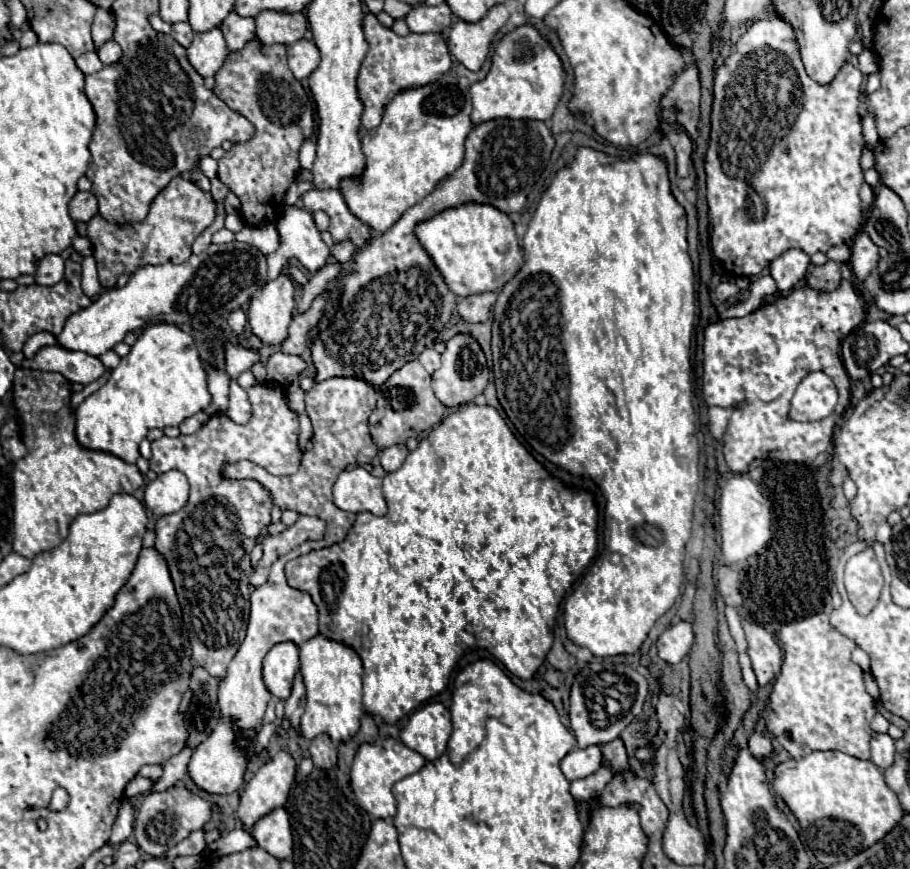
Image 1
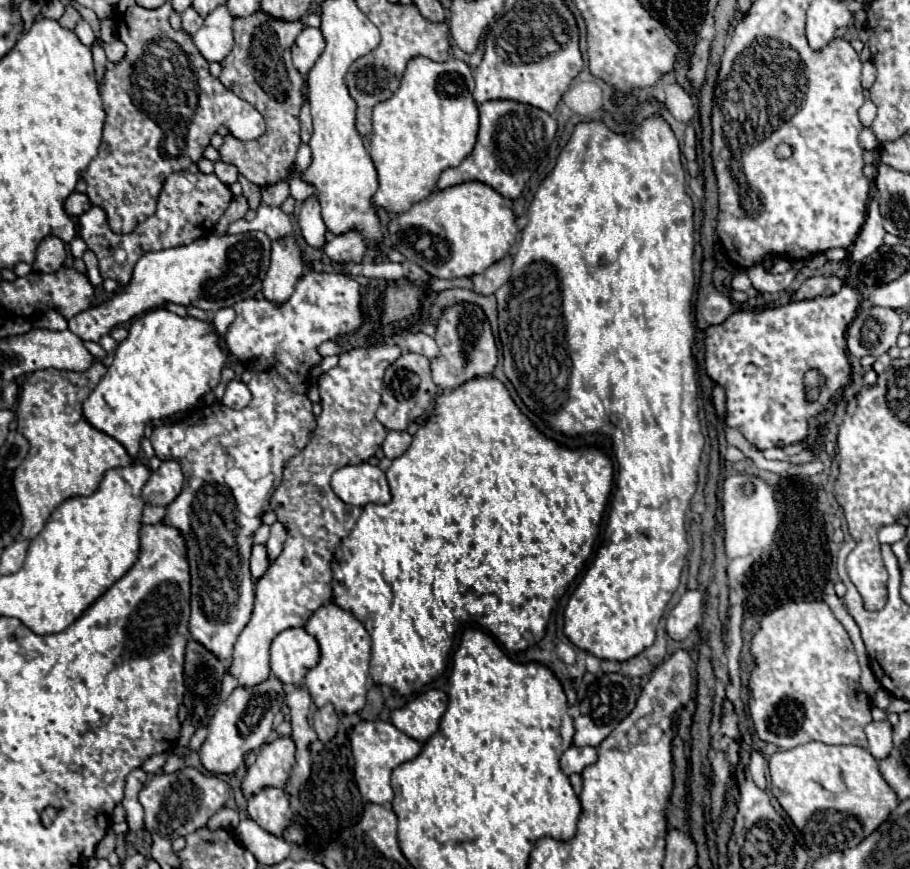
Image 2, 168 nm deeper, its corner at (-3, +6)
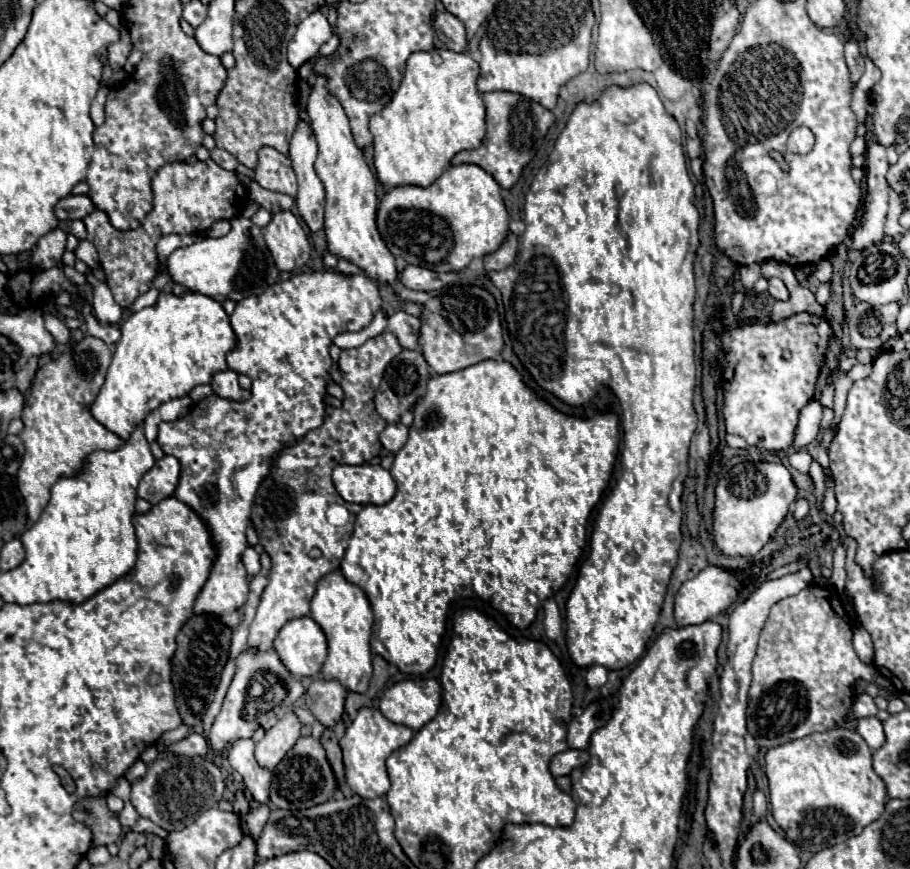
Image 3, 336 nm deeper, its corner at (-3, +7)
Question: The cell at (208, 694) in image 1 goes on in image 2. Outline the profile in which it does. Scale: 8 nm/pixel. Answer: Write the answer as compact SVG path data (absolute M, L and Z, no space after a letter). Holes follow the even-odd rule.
M190 639L186 645L186 665L184 665L184 685L186 685L186 695L184 695L184 707L186 707L186 721L182 723L182 733L178 739L178 745L188 745L192 733L198 727L204 727L210 723L218 703L220 703L220 681L226 673L226 661L218 659L212 651L208 651L204 645L198 641Z

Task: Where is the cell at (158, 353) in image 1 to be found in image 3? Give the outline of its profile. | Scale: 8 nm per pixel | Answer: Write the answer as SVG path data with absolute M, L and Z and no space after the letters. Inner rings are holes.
M194 292L180 298L160 294L154 306L134 312L120 330L122 338L90 412L122 440L128 440L134 428L160 404L182 398L194 386L208 384L214 374L228 370L226 352L236 346L236 336L222 304Z

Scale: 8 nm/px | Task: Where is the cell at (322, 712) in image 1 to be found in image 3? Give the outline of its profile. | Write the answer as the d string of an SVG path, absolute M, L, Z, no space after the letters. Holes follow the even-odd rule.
M340 570L330 572L318 584L318 590L310 604L310 618L322 628L328 640L328 658L322 666L324 680L338 680L348 692L364 694L368 690L368 680L372 676L372 654L370 654L370 634L372 634L372 608L364 592L346 582Z

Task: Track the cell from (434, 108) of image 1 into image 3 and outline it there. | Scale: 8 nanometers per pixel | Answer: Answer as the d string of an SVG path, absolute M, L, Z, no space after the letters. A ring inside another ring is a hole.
M434 48L432 52L414 52L406 62L406 72L398 92L382 112L370 118L370 132L374 136L374 166L378 182L384 188L398 186L430 186L448 166L450 160L462 150L474 150L482 144L486 134L484 102L476 90L480 76L478 64L468 54Z

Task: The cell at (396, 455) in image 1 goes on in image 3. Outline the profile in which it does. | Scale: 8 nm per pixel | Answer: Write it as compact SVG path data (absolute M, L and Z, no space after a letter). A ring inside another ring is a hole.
M388 424L380 434L380 442L388 452L398 452L408 440L408 428L404 424Z

